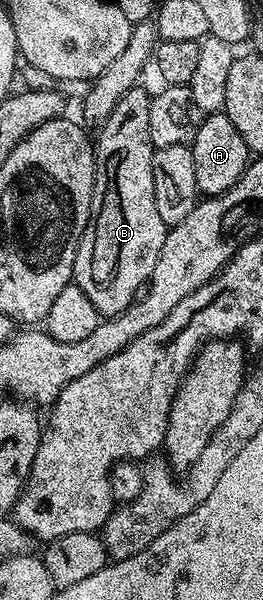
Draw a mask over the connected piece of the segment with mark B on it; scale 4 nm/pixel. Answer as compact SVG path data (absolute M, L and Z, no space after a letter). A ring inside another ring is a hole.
M143 85L130 87L113 105L113 113L103 120L98 128L99 140L94 140L95 149L95 184L91 194L91 216L85 225L83 235L77 245L75 264L73 265L74 286L89 297L100 316L110 317L121 313L135 302L141 288L150 280L153 265L157 265L157 253L165 245L168 224L161 221L157 213L157 201L153 193L153 157L155 152L149 137L149 105L151 95Z

